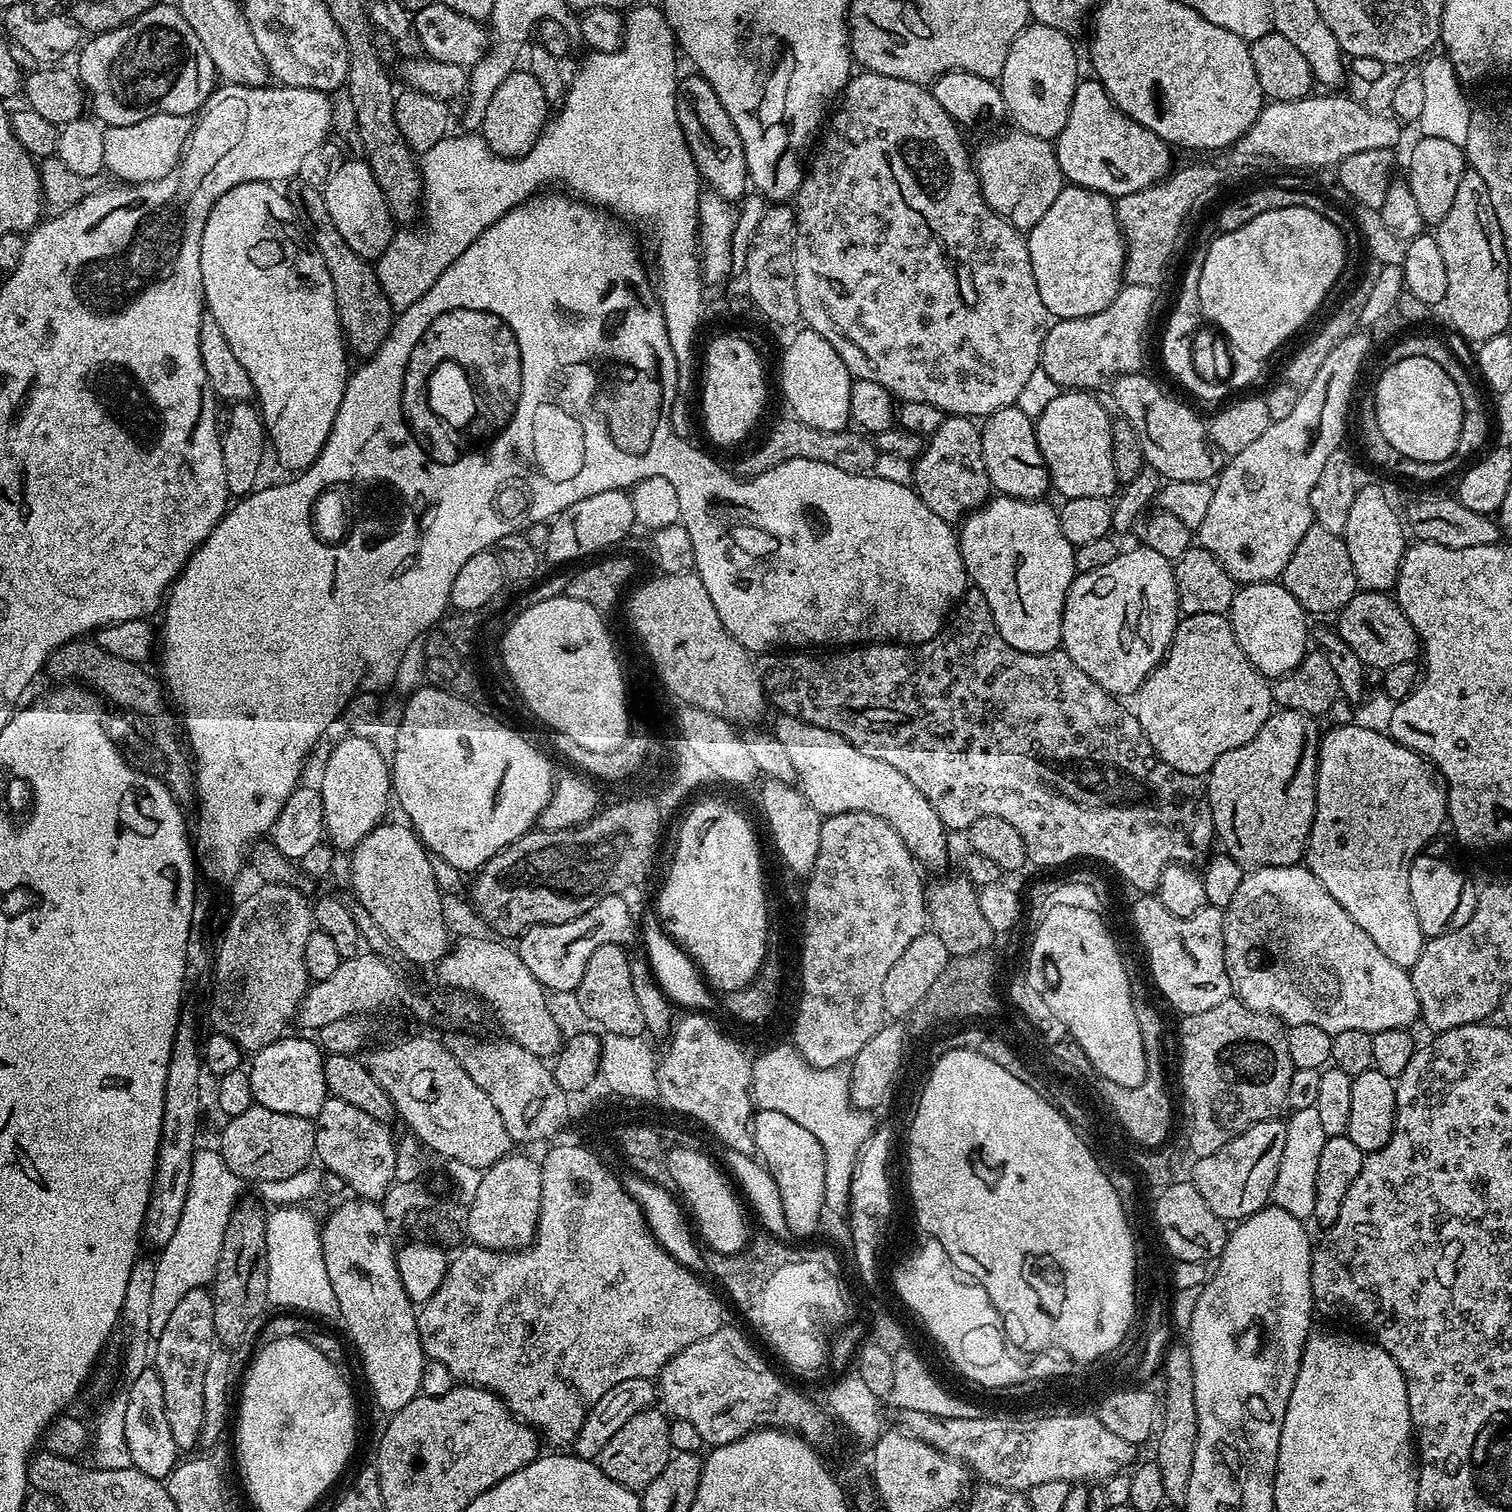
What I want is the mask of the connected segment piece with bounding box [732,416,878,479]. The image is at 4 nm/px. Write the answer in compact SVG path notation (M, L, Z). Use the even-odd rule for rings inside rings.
M788 416L775 424L766 440L758 448L748 453L742 460L732 466L733 473L740 479L752 479L772 470L782 462L792 461L794 458L810 458L814 462L826 462L830 466L838 466L838 470L868 474L876 467L878 455L877 445L867 435L856 430L843 432L823 432L806 426L805 423Z

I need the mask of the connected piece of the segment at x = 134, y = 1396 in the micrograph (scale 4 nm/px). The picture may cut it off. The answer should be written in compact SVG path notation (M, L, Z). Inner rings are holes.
M149 1366L143 1370L142 1374L130 1381L126 1391L128 1401L126 1402L125 1434L132 1467L142 1470L142 1474L150 1474L150 1478L161 1482L167 1481L169 1474L176 1469L178 1449L174 1437L170 1434L170 1426L166 1423L166 1401L162 1399L162 1378L158 1378L155 1367Z

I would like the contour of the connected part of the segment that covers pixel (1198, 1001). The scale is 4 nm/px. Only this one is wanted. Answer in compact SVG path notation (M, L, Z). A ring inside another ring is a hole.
M1144 894L1132 908L1132 924L1148 955L1148 968L1156 988L1180 1011L1181 1017L1209 1010L1233 995L1224 961L1225 909L1207 906L1190 917L1176 917L1162 902Z

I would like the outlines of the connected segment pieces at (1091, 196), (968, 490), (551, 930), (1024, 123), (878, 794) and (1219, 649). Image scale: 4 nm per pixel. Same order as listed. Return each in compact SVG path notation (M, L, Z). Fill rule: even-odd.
M1068 184L1054 198L1054 203L1033 228L1027 229L1026 239L1030 250L1030 266L1034 266L1034 282L1038 282L1038 294L1042 294L1042 306L1046 306L1049 317L1056 320L1082 318L1106 310L1110 302L1120 293L1124 280L1124 236L1116 220L1113 197L1082 188L1079 184Z
M945 415L942 426L927 437L923 452L912 465L911 487L930 506L938 518L953 526L959 525L969 512L987 504L994 489L986 474L982 458L981 425L970 416Z
M623 895L602 898L586 914L561 924L539 924L530 926L518 937L518 951L522 962L526 964L534 978L549 993L575 993L578 982L582 982L582 974L586 970L586 962L590 962L594 950L607 944L631 945L632 939L638 936L638 920L632 917L632 908L624 901Z
M1035 22L1029 23L1014 38L1014 42L1010 46L1010 50L1006 54L1006 66L1002 66L1002 74L998 81L1000 93L1004 99L1004 110L1009 121L1013 120L1015 127L1026 134L1034 134L1034 138L1042 138L1043 140L1055 141L1057 136L1062 134L1062 126L1066 126L1066 118L1070 118L1070 106L1074 102L1074 90L1078 83L1078 75L1076 76L1076 48L1072 45L1073 37L1062 30L1054 30L1054 26L1046 26Z
M783 714L777 717L774 735L778 742L782 742L792 761L801 794L821 818L847 812L874 814L894 826L898 838L906 842L917 865L936 872L932 874L940 874L947 869L944 867L948 864L949 829L938 818L934 806L926 802L922 790L918 790L906 774L878 758L870 758L870 754L862 754L862 750L834 730L808 724L802 718Z
M1194 614L1193 616L1184 616L1176 628L1172 644L1168 648L1168 653L1165 654L1159 666L1148 675L1146 682L1140 687L1139 692L1135 693L1135 700L1134 711L1136 717L1142 726L1142 730L1146 734L1146 738L1150 742L1152 751L1156 753L1156 757L1182 774L1190 774L1191 776L1198 777L1203 777L1208 773L1214 766L1214 762L1218 762L1218 758L1222 758L1222 754L1226 754L1226 750L1234 750L1237 746L1246 746L1246 742L1253 740L1258 734L1258 730L1262 730L1264 723L1272 717L1274 711L1272 684L1270 683L1269 677L1261 674L1249 662L1246 654L1242 654L1242 646L1238 646L1238 638L1234 638L1231 619L1224 614Z

